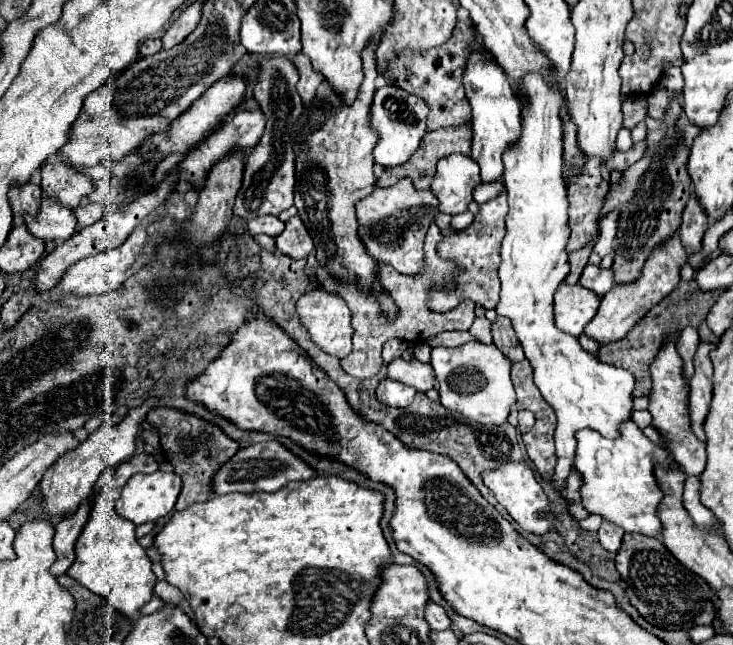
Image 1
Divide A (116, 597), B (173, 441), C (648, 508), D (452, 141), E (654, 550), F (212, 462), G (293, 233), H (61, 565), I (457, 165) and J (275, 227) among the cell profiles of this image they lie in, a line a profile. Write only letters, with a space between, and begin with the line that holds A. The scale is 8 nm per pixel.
A
B F
C
D
E
G
H
I
J

